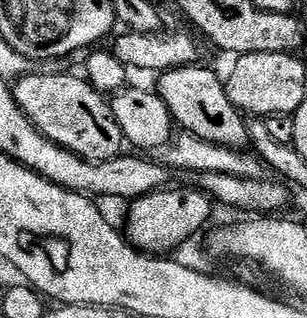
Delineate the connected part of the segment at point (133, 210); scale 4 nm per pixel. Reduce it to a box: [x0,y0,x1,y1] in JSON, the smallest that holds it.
[125,188,212,256]

